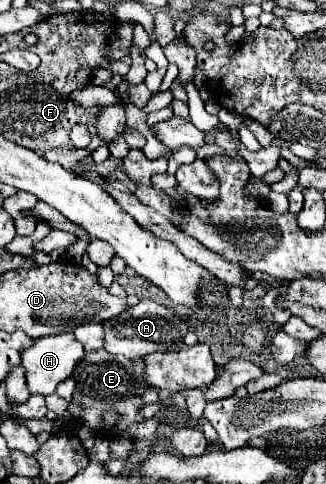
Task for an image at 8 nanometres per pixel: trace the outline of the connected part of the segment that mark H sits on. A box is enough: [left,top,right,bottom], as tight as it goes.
[22,334,86,396]

